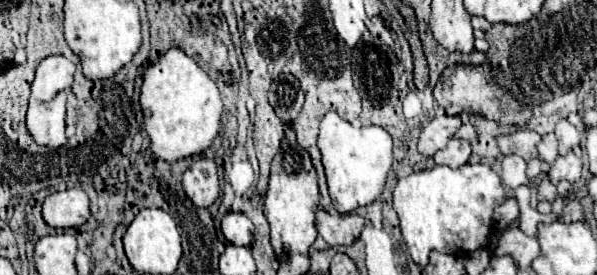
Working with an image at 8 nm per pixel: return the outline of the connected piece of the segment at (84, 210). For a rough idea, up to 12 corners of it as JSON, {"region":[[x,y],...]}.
{"region":[[81,188],[49,194],[43,220],[77,228],[91,216]]}

